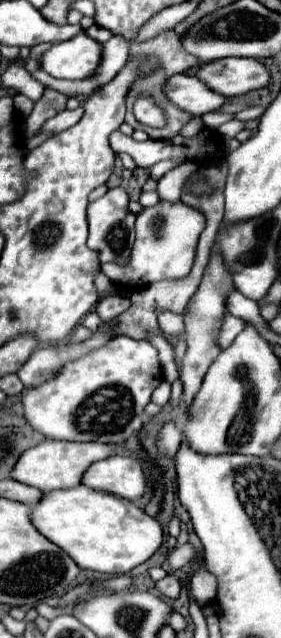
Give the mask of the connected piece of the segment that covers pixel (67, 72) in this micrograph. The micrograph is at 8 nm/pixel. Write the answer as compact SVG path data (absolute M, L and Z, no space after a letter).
M84 31L68 41L56 43L40 59L42 69L56 79L94 77L102 63L102 45L88 37Z

